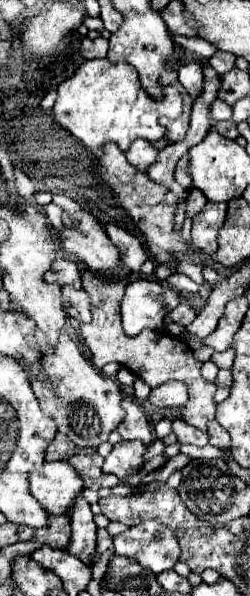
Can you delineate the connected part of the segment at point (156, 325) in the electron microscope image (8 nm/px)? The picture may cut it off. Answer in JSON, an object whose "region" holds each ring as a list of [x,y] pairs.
{"region":[[[134,280],[126,288],[122,300],[122,326],[128,336],[136,336],[142,330],[162,330],[164,318],[174,306],[178,306],[182,294],[168,284],[156,280]]]}

